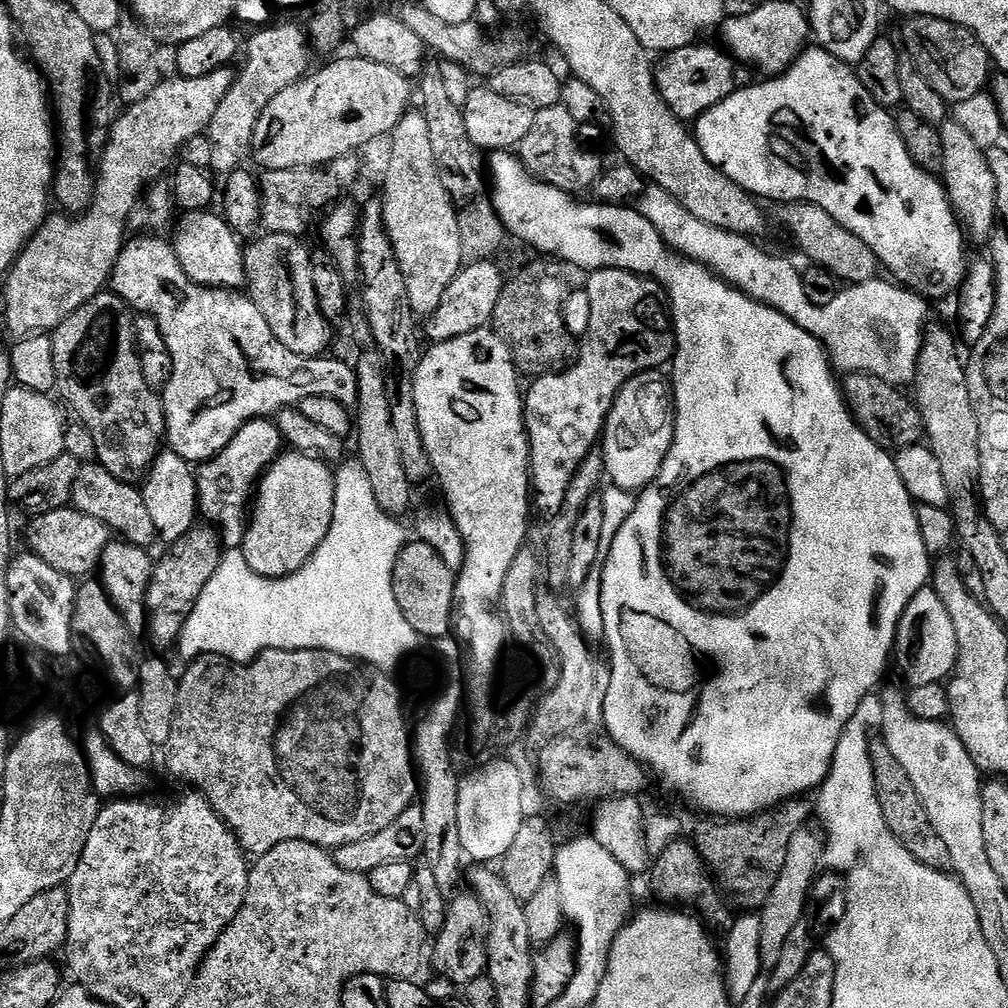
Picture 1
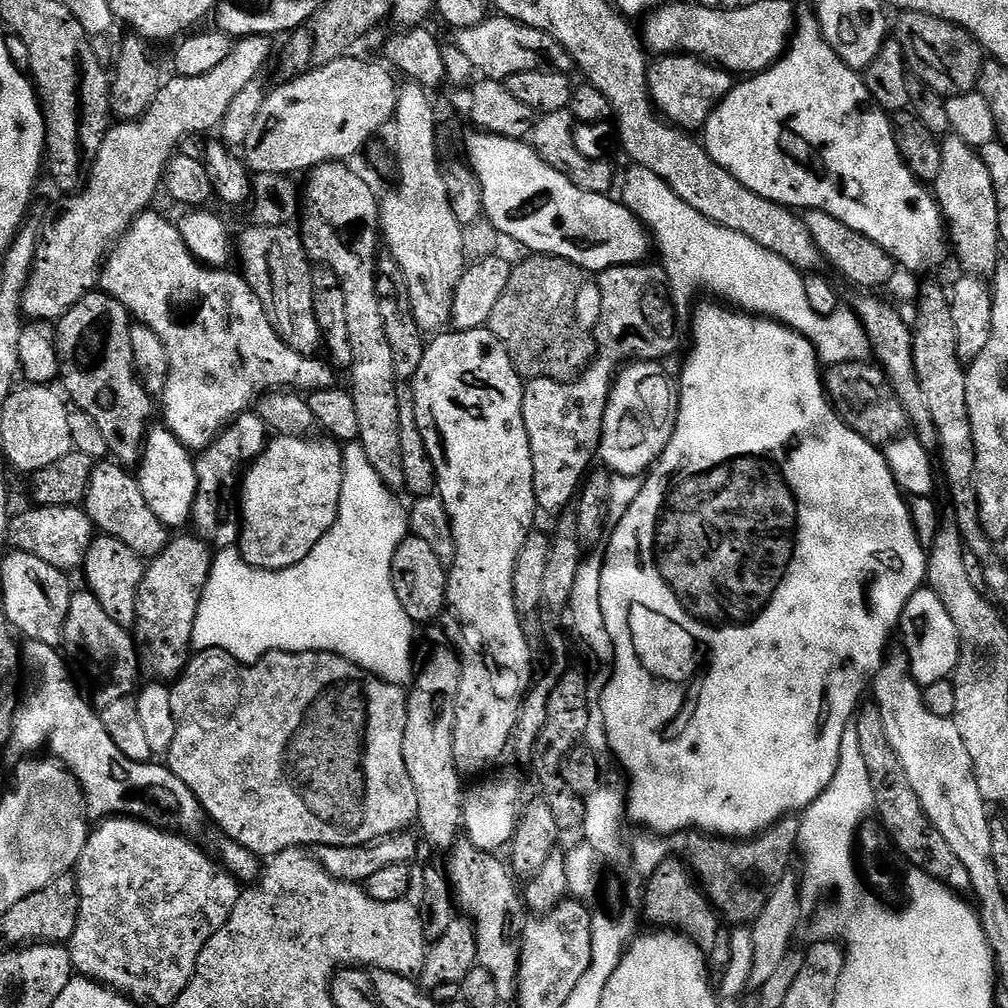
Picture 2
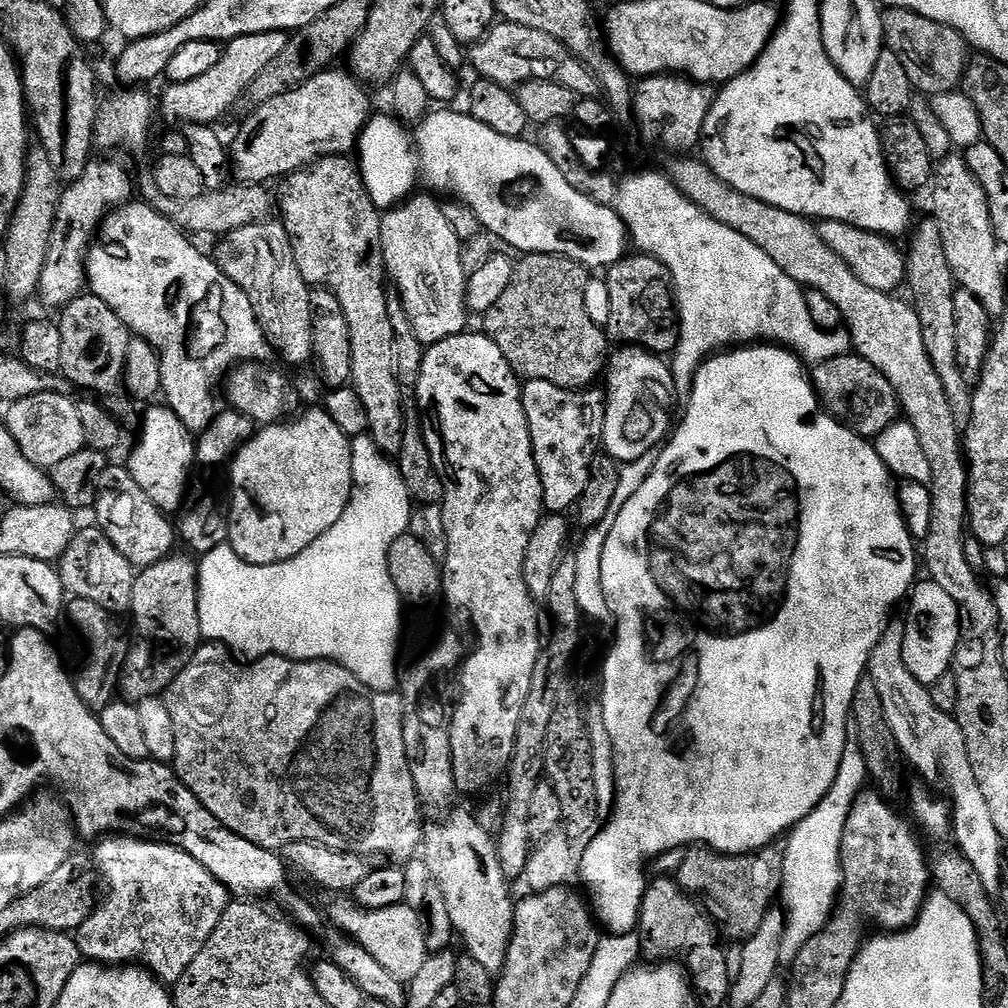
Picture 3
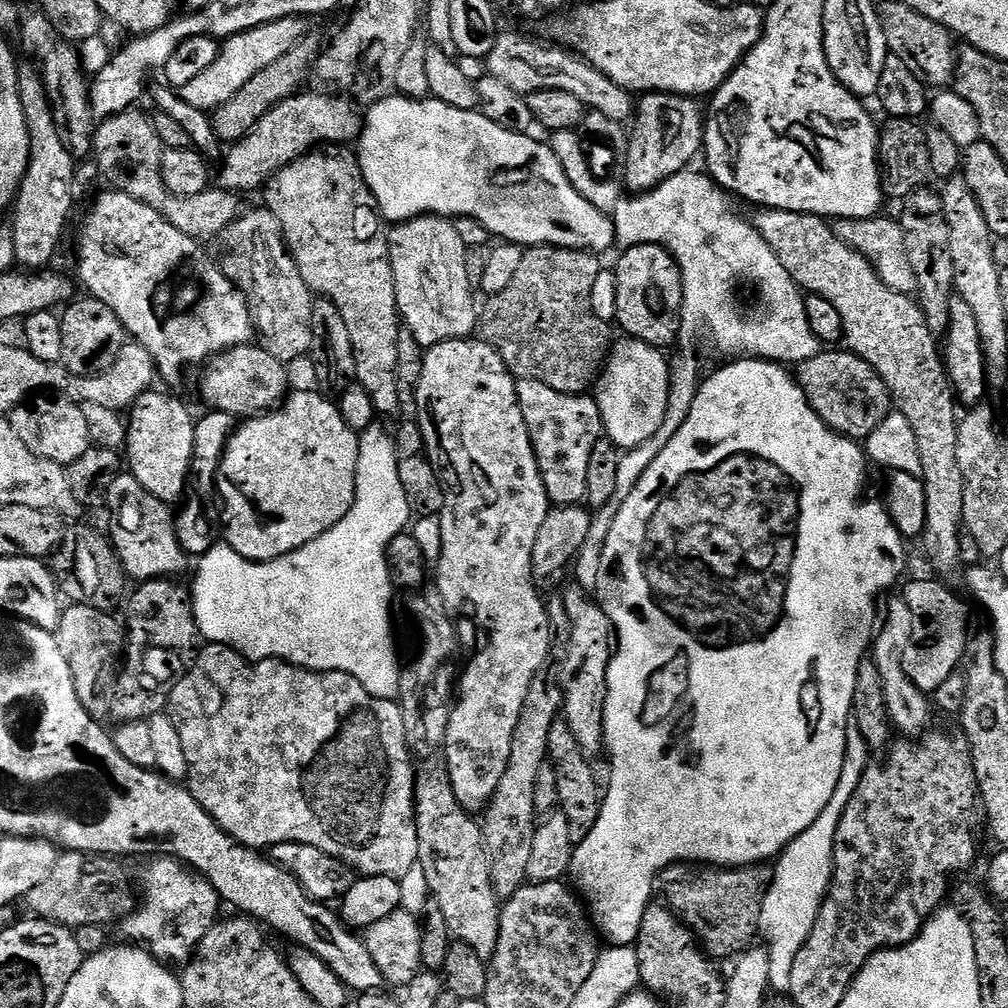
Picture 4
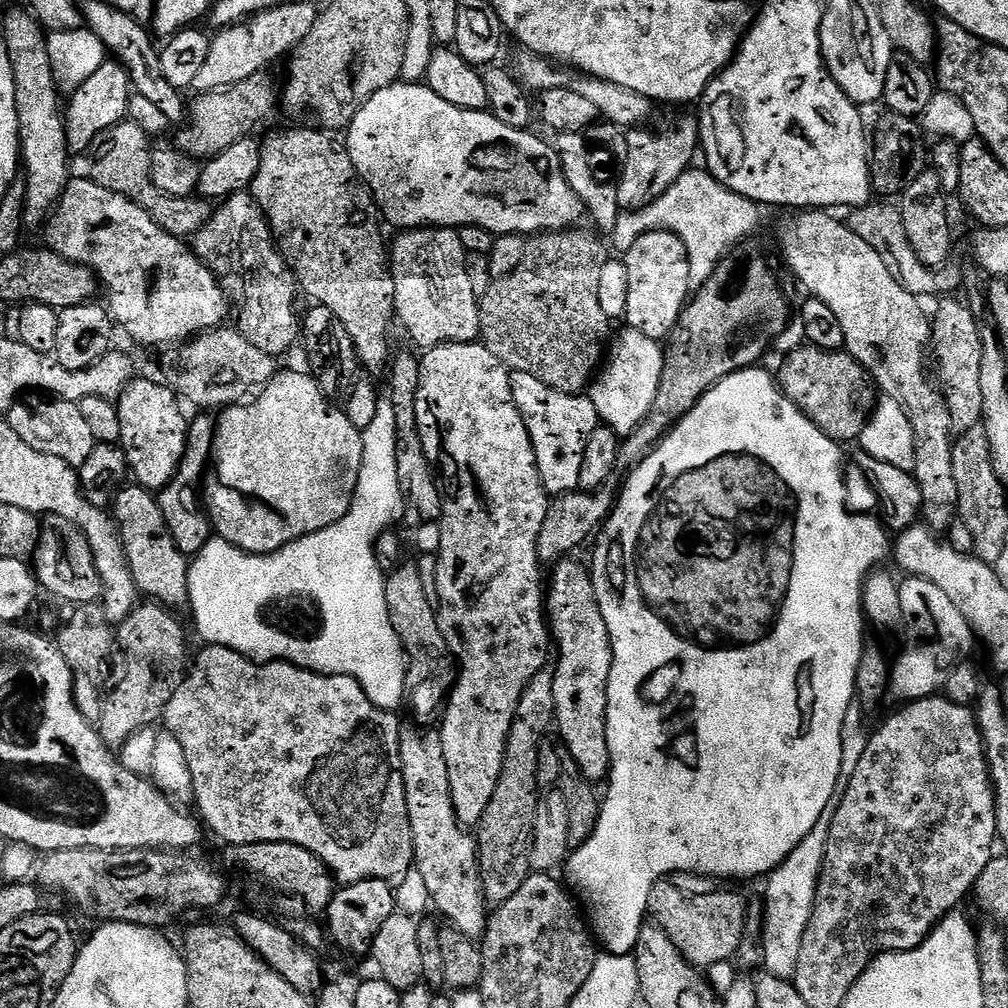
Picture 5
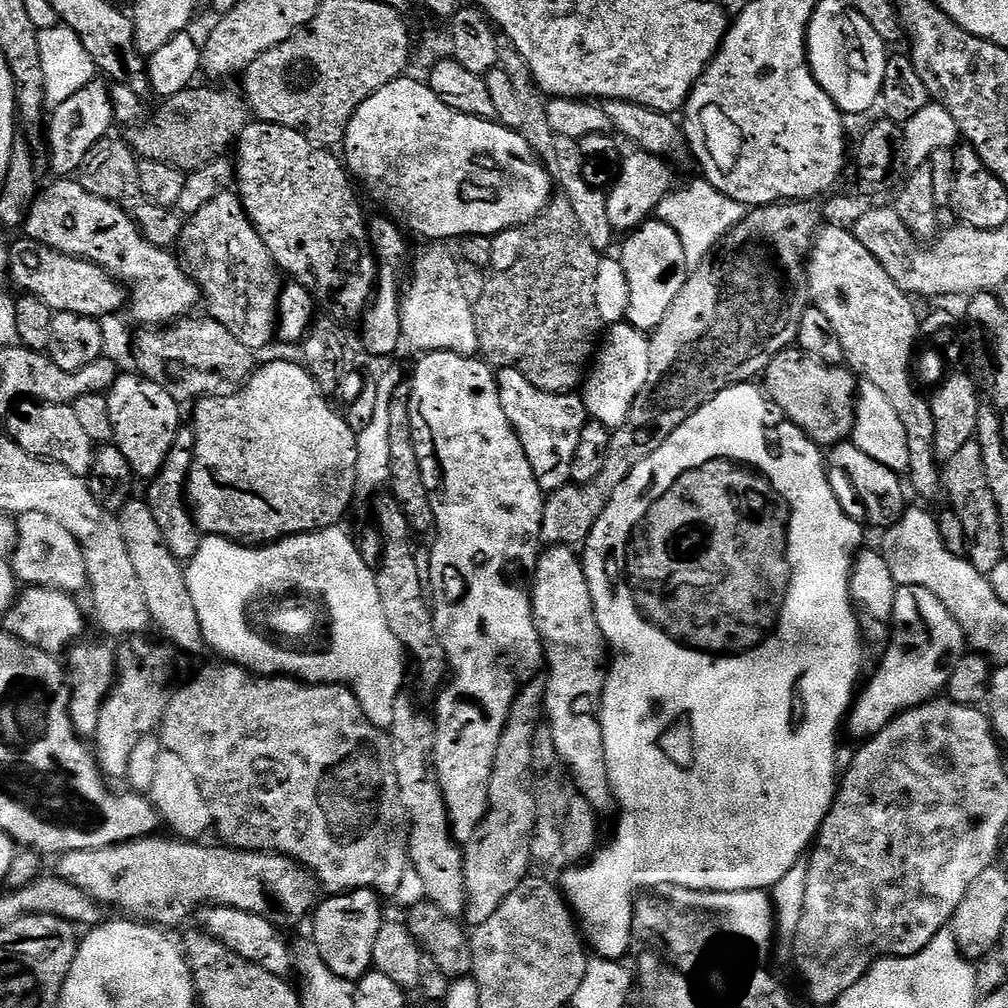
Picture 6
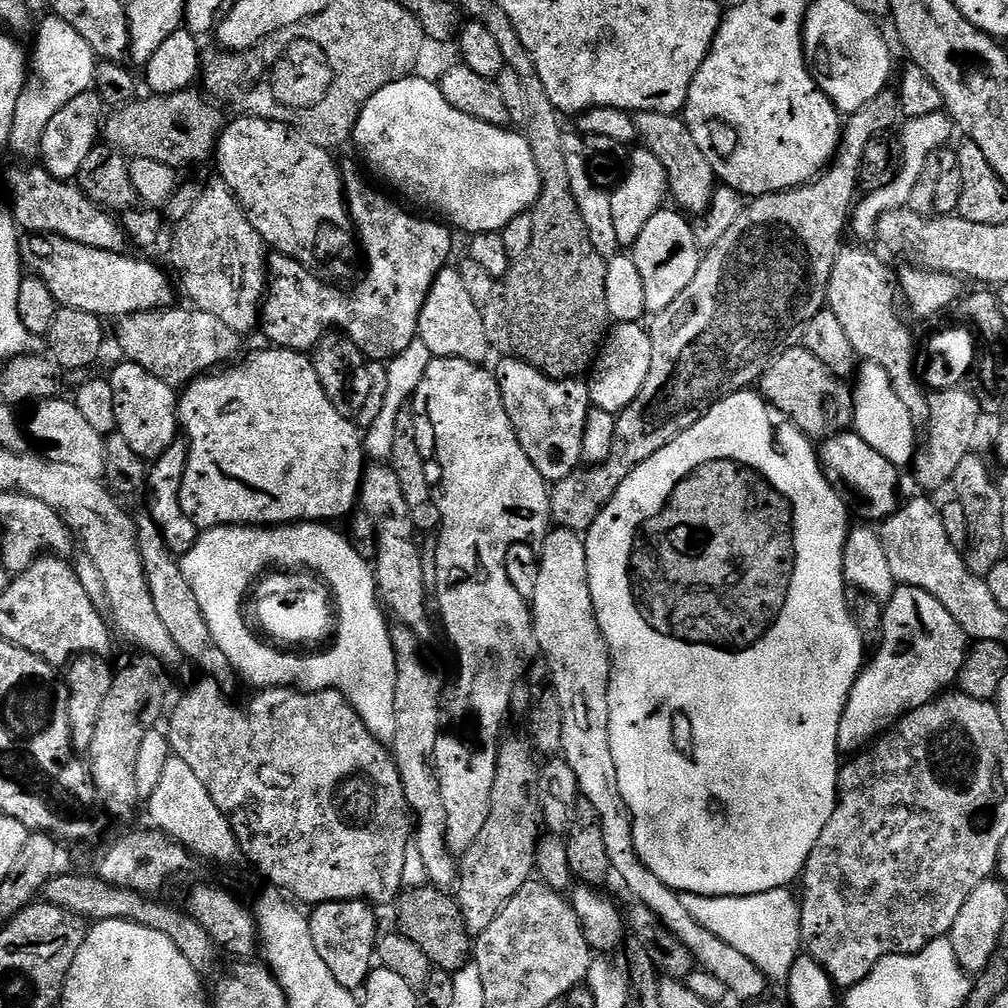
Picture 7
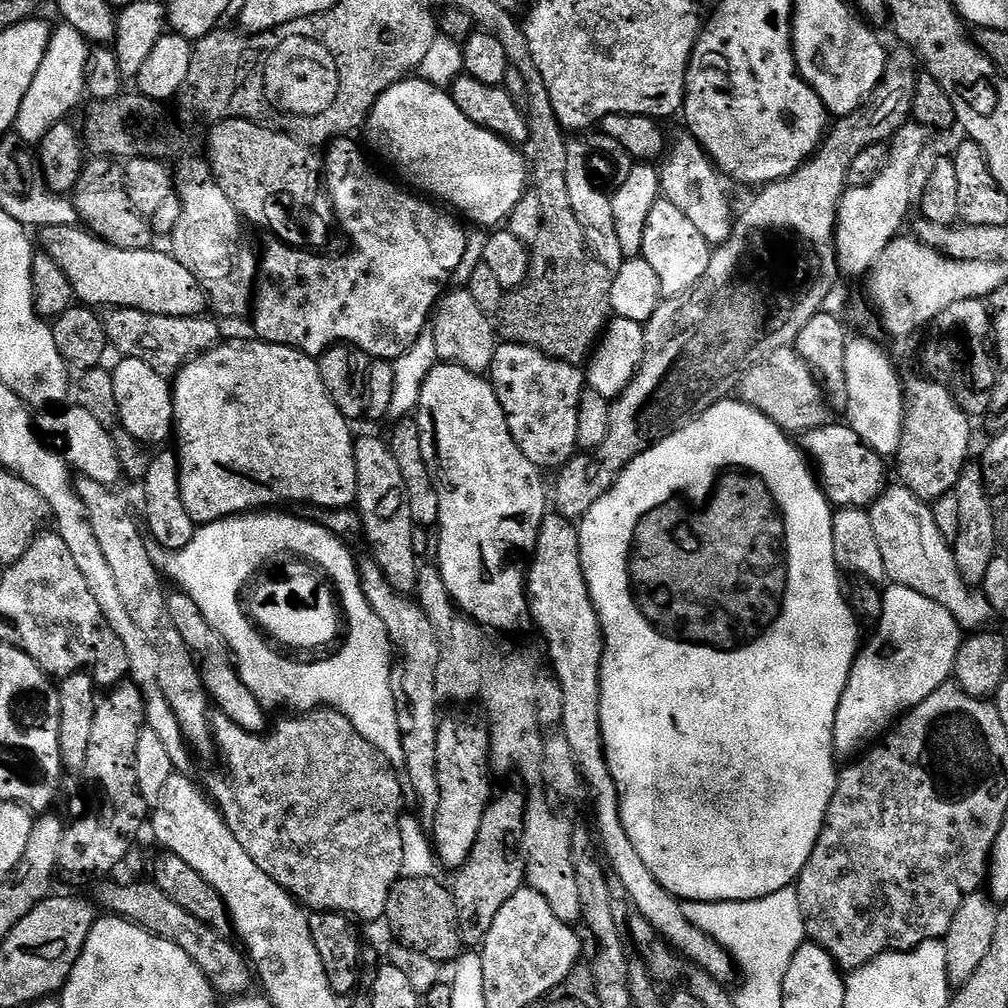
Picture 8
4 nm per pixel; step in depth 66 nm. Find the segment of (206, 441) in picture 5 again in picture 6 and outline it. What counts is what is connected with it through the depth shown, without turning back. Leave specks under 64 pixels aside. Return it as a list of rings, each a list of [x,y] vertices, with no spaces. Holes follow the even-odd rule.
[[[182,430],[176,436],[174,446],[168,455],[168,463],[160,469],[160,473],[151,481],[152,484],[146,493],[146,499],[152,506],[152,512],[158,518],[158,526],[162,526],[162,534],[170,546],[172,553],[175,554],[181,562],[191,560],[194,554],[198,554],[198,546],[204,541],[205,533],[201,532],[200,527],[196,524],[196,517],[189,501],[186,499],[188,490],[188,475],[192,470],[192,459],[194,457],[194,436],[191,431]]]

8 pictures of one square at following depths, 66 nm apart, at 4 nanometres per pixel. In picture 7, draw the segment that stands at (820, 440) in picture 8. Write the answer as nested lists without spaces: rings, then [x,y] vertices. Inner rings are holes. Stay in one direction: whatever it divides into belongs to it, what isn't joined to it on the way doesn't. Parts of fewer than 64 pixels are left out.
[[[849,430],[829,436],[821,444],[824,444],[818,448],[821,465],[837,481],[840,479],[846,487],[853,488],[864,499],[864,512],[870,519],[883,522],[900,507],[901,469],[895,468],[886,458],[882,458],[882,454],[878,454],[878,450],[870,446],[870,442],[863,440],[854,430]]]

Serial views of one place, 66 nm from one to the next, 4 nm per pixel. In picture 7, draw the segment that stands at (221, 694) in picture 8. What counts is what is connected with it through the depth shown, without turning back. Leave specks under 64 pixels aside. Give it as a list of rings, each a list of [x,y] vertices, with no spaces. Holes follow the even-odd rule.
[[[141,514],[135,517],[136,537],[142,554],[142,564],[148,575],[150,596],[154,598],[154,607],[158,610],[158,618],[162,618],[170,638],[184,651],[185,661],[197,664],[201,673],[220,683],[221,688],[231,690],[238,681],[238,673],[233,668],[230,658],[218,650],[218,642],[214,642],[214,634],[210,634],[210,626],[202,614],[202,606],[198,598],[194,598],[194,590],[190,590],[190,582],[186,578],[181,561],[168,549],[158,526],[151,516]]]

